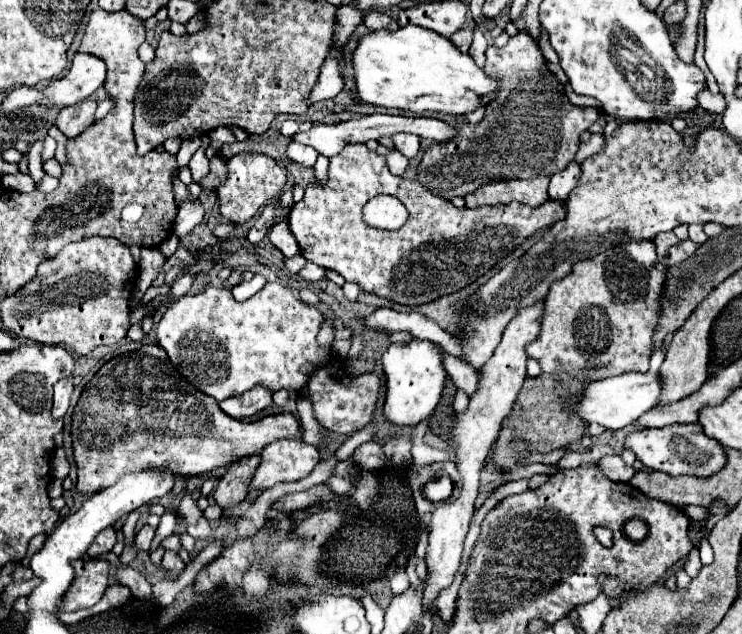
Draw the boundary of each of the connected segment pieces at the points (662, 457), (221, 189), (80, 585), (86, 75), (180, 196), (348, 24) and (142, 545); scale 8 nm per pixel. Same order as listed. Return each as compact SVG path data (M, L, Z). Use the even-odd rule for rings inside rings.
M699 423L685 425L669 425L661 429L641 429L625 439L625 449L631 449L637 459L655 471L663 471L667 475L695 475L709 477L717 473L725 465L725 453L719 441L707 437Z
M237 153L227 161L227 167L229 167L227 181L217 187L217 197L219 197L221 215L231 223L249 221L263 205L277 199L287 183L283 167L273 157L263 153Z
M79 559L73 563L75 581L69 587L63 611L77 611L93 607L109 587L109 561L107 559Z
M77 53L69 73L63 79L49 81L49 85L41 89L41 95L47 97L57 109L63 109L93 95L103 85L105 75L105 63L99 57Z
M173 173L173 191L175 191L175 201L177 203L185 203L189 199L189 189L187 189L187 185L181 183L177 173Z
M351 1L351 3L339 7L337 17L339 17L339 29L341 29L337 35L337 45L341 47L347 41L347 37L351 35L351 31L363 21L363 11L357 7L357 1Z
M143 525L137 531L137 535L135 535L135 547L139 551L147 551L149 545L151 545L151 541L153 541L153 537L155 537L155 529L151 525Z

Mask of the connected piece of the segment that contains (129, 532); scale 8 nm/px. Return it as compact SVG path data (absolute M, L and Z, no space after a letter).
M135 510L129 513L127 520L122 527L122 531L125 537L125 544L129 545L132 543L135 535L135 525L140 517L139 513Z

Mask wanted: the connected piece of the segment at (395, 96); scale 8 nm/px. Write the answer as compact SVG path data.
M415 25L397 31L369 31L359 39L351 65L361 101L387 109L403 109L415 115L423 111L465 115L497 97L497 81L489 79L469 55L459 53L449 39Z

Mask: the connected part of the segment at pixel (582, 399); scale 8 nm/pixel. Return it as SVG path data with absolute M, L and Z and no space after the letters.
M657 349L651 355L651 367L645 373L629 371L629 373L621 373L617 377L609 377L603 381L589 383L579 393L579 403L575 405L577 415L581 415L587 423L599 423L605 429L617 429L617 427L621 429L621 427L631 425L645 411L653 409L661 397L661 389L665 387L665 381L661 381L661 377L659 377L661 363L663 363L663 351Z

